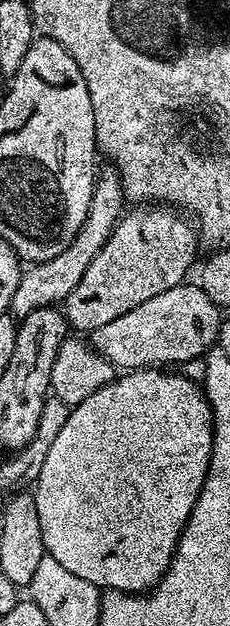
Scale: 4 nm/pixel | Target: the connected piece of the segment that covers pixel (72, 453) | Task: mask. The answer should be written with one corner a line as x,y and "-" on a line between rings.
143,368
141,370
131,370
123,373
117,380
104,384
104,388
100,388
100,392
92,392
92,396
88,396
88,400
84,400
79,406
73,407
70,415
68,416
68,421
64,424
64,428
56,435
56,441
52,444
52,448
48,448
48,456
44,456
44,464
40,468
40,472
36,475
35,482
38,483
32,487
34,503
36,504
36,516
40,516
40,536
44,540
44,548
46,549
47,555
52,560
59,562
62,567
68,568
68,572
72,572
76,576
81,576
82,579
88,580
88,584
96,584
106,592
111,590
123,590
125,594
144,594
146,591
152,590
158,585
159,580
164,576
164,572
170,567
170,561
176,552
176,544
184,532
188,516
192,516
192,508
200,496
202,485
206,479
208,464
212,457
212,444
214,443
214,414
210,411
210,401
206,398
205,389
203,389
199,383
197,386
192,379
185,378
182,374
174,373
178,372
171,372
166,368

